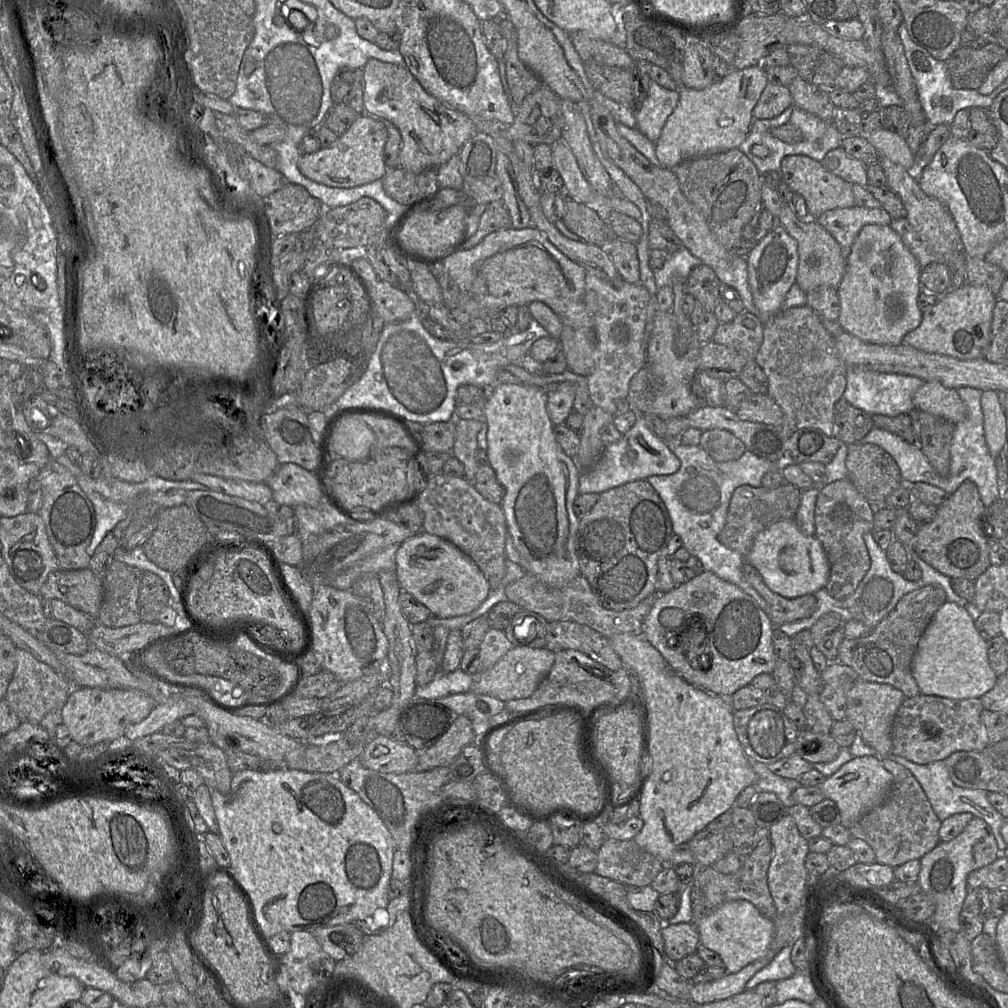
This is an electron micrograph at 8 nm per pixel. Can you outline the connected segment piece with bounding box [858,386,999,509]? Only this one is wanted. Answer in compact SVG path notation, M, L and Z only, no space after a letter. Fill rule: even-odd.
M965 386L958 388L957 392L967 407L966 418L957 424L920 411L918 444L907 442L900 436L875 426L858 443L872 443L888 452L896 461L902 481L906 484L928 483L951 495L965 480L974 482L987 509L999 498L999 485L996 458L991 455L985 439L982 390Z

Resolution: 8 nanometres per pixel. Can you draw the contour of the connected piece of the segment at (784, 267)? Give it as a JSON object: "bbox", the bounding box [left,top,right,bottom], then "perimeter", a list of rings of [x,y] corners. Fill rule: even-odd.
{"bbox":[746,223,798,321],"perimeter":[[[776,223],[760,243],[746,257],[748,282],[761,321],[767,321],[776,315],[791,288],[796,283],[798,266],[798,245],[786,229]]]}

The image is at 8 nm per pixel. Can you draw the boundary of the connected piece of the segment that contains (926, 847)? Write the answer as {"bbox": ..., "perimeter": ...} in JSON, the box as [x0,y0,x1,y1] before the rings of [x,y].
{"bbox":[849,758,941,867],"perimeter":[[[881,758],[883,766],[893,775],[893,785],[887,799],[864,814],[849,828],[852,837],[867,842],[873,849],[876,863],[898,867],[910,860],[921,859],[940,842],[941,821],[920,783],[903,765]]]}

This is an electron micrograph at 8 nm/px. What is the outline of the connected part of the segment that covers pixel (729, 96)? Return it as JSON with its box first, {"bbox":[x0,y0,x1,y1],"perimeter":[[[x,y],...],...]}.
{"bbox":[655,65,768,169],"perimeter":[[[760,65],[742,70],[730,69],[719,82],[704,89],[679,88],[679,101],[668,117],[655,143],[662,167],[673,169],[683,160],[727,152],[738,148],[746,139],[752,121],[752,110],[768,83]]]}

